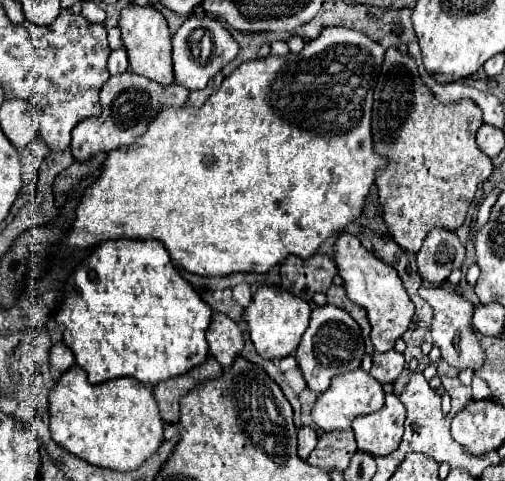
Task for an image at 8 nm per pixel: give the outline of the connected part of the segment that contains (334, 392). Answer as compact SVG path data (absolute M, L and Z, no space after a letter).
M355 370L355 372L347 372L347 374L341 374L341 376L335 376L331 380L331 386L317 396L315 400L315 406L313 406L313 422L323 428L325 432L331 432L331 430L347 430L351 428L353 420L357 416L363 416L363 414L369 414L369 412L375 412L383 406L383 398L385 398L385 392L383 392L383 386L365 370Z

